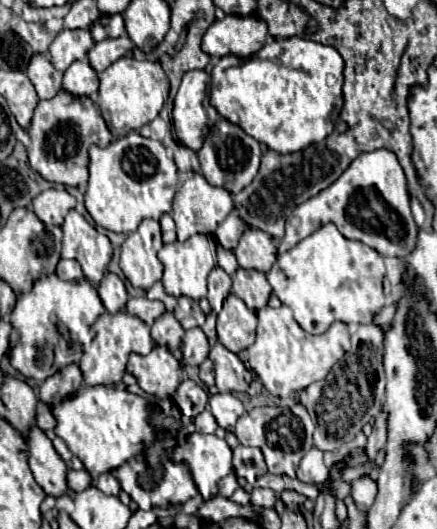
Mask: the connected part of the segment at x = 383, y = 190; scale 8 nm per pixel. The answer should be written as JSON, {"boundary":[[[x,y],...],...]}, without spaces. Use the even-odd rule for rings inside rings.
{"boundary":[[[377,149],[361,153],[333,185],[297,205],[285,223],[285,237],[279,245],[279,253],[293,249],[301,239],[317,231],[317,227],[331,221],[347,239],[357,239],[383,257],[405,257],[415,249],[417,225],[409,207],[407,181],[391,151]]]}

